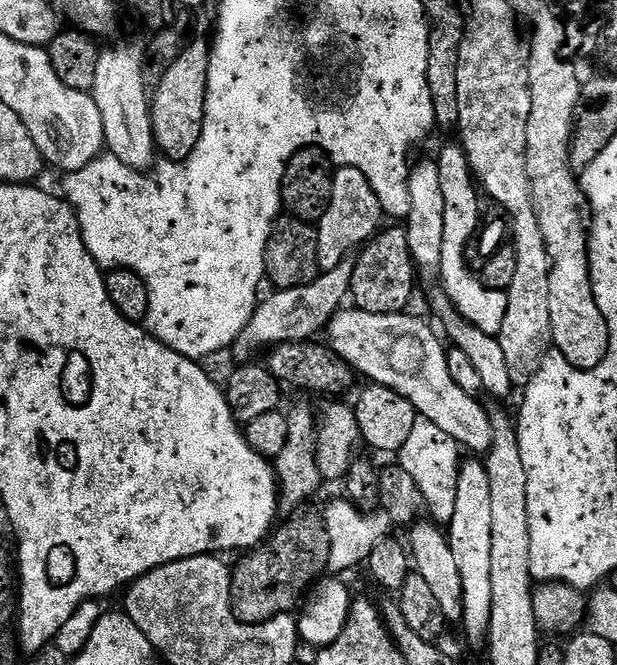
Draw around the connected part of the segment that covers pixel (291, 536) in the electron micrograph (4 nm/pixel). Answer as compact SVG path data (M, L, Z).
M297 515L295 519L288 522L293 522L293 524L286 525L280 533L277 531L271 539L245 555L248 556L244 560L246 584L242 589L238 588L232 593L232 613L243 624L264 624L268 620L273 620L275 616L291 613L293 611L292 607L296 603L299 605L305 593L328 572L328 563L330 562L330 534L324 525L323 515L299 516Z

